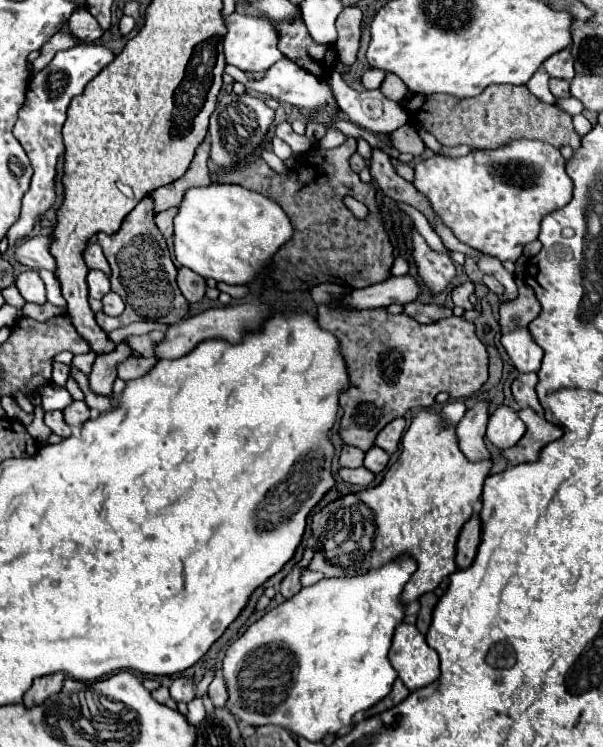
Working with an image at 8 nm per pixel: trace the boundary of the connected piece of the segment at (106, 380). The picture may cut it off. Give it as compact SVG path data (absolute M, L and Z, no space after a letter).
M121 342L113 352L99 354L97 360L93 362L93 370L89 374L91 390L101 396L111 396L113 382L117 378L117 366L119 366L119 362L123 362L129 356L131 356L131 348L125 342Z

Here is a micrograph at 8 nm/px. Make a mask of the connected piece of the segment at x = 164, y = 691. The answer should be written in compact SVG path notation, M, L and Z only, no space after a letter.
M161 686L161 688L157 688L155 692L151 692L153 694L153 698L159 702L159 704L163 704L163 706L169 706L169 708L177 708L177 704L175 704L175 700L169 696L169 688L165 688L165 686Z

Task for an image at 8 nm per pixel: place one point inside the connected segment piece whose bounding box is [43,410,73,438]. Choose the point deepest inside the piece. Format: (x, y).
(54, 420)

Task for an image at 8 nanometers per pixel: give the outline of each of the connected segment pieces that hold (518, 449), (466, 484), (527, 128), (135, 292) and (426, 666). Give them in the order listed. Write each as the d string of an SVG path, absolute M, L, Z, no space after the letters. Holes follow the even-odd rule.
M531 408L519 410L519 418L527 424L527 432L525 432L525 436L513 448L503 450L505 458L513 466L537 460L539 450L545 444L549 444L549 442L553 442L553 440L557 440L557 438L563 436L563 430L559 426L547 422L543 416L535 414Z
M479 400L473 408L469 408L465 412L463 420L457 424L457 434L455 434L455 426L443 426L443 414L441 412L421 410L413 418L409 430L403 434L401 454L399 454L397 462L385 474L383 482L375 488L367 488L363 492L348 494L337 499L315 513L312 517L312 534L316 538L323 536L326 524L339 508L349 508L359 502L371 504L375 523L375 537L371 556L367 556L365 566L367 568L379 568L379 566L387 564L391 558L397 558L399 554L411 554L417 560L417 572L405 584L403 602L409 604L409 602L417 600L419 596L423 596L425 592L433 592L445 576L449 576L457 570L457 566L455 566L457 536L461 532L461 526L471 518L473 502L477 502L481 498L483 482L489 476L489 470L493 466L491 460L483 460L483 458L489 458L489 452L487 452L485 442L483 442L487 420L489 420L489 400Z
M491 86L487 92L473 96L471 100L459 100L457 96L421 96L415 94L407 102L407 114L413 124L421 122L443 146L471 146L471 148L499 148L509 140L531 138L549 142L555 148L571 146L579 148L581 136L575 132L571 114L557 104L545 104L531 96L527 86Z
M149 196L143 198L127 214L117 234L113 236L99 234L97 242L101 244L105 258L111 264L111 290L117 292L125 302L125 310L117 318L107 316L105 312L95 312L95 320L105 332L127 326L131 322L145 322L145 320L153 320L159 324L177 324L187 316L189 302L185 300L185 296L181 294L175 282L177 268L171 262L165 238L155 226L155 214L151 210ZM131 302L133 302L133 308L131 308Z
M413 624L397 626L391 664L409 690L423 688L439 678L439 656L429 648L425 636Z

